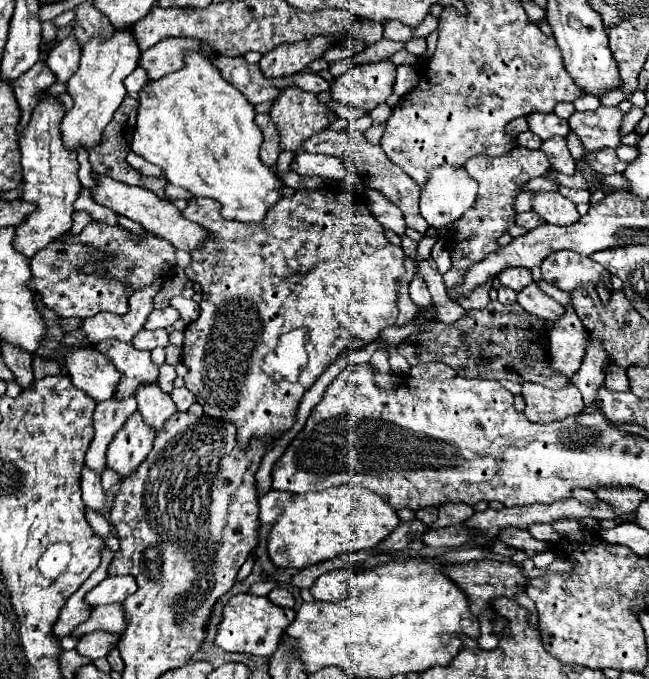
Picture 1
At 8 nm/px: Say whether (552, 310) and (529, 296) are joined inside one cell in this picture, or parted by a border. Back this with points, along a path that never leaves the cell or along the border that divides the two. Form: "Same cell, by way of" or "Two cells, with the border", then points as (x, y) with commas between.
Same cell, by way of (542, 303)

